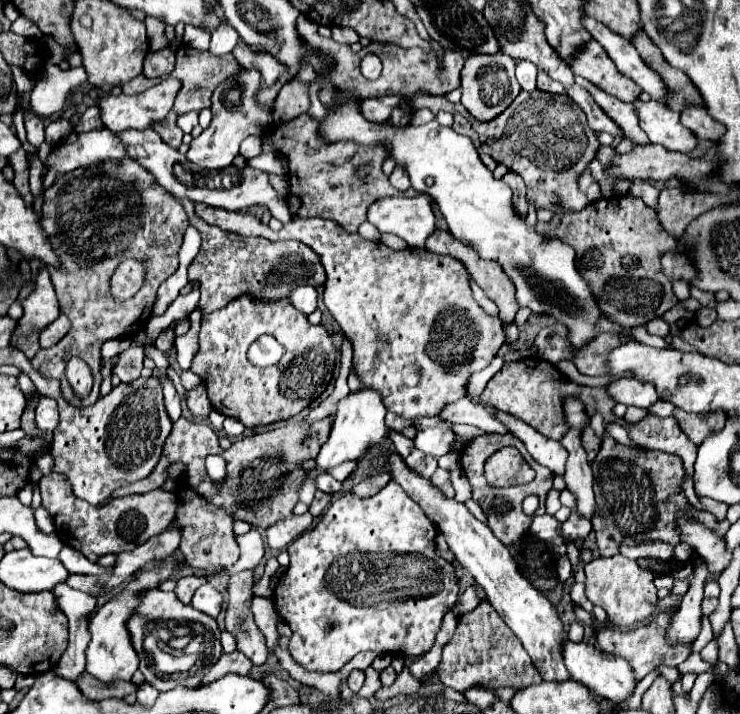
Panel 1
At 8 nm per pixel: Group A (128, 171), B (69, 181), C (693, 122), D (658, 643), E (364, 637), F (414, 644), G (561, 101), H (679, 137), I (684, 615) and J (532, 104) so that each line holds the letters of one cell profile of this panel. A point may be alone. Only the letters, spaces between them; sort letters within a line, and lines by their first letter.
A B
C
D
E F
G J
H
I

